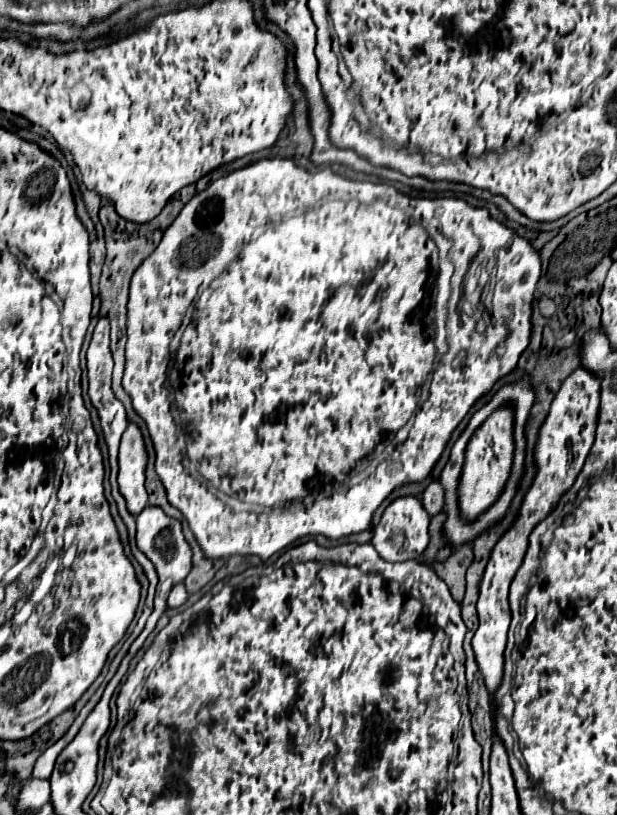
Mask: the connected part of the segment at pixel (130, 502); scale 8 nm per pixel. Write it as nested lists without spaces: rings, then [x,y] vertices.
[[[129,423],[119,447],[119,489],[133,515],[139,515],[139,511],[147,505],[145,469],[147,449],[143,435],[135,423]]]

